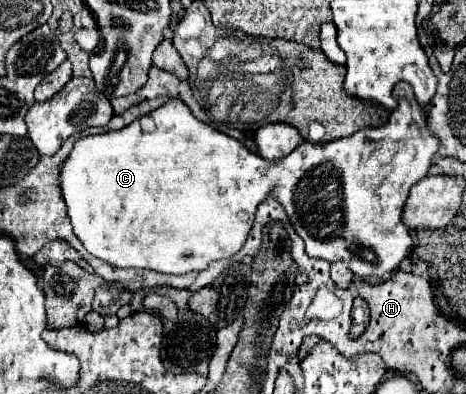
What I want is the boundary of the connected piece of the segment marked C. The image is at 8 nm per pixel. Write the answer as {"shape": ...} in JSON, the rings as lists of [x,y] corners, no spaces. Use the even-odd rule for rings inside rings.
{"shape":[[[397,83],[395,89],[393,89],[393,97],[399,101],[397,109],[391,113],[387,125],[379,127],[379,129],[359,129],[357,133],[349,135],[349,137],[343,137],[343,139],[335,139],[335,141],[329,141],[329,143],[321,143],[321,145],[313,145],[309,141],[303,141],[295,151],[291,151],[287,157],[281,157],[281,159],[275,159],[275,161],[265,161],[261,159],[259,155],[251,153],[243,143],[231,139],[229,135],[213,129],[211,125],[199,121],[195,115],[191,115],[189,107],[185,107],[181,101],[177,99],[171,99],[167,103],[163,103],[161,107],[157,107],[155,111],[149,113],[149,117],[155,121],[155,129],[153,131],[143,131],[141,129],[141,121],[135,119],[131,125],[119,129],[119,131],[109,131],[109,133],[101,133],[101,135],[89,135],[89,137],[81,137],[71,155],[67,157],[67,161],[63,163],[61,167],[61,191],[63,191],[63,199],[65,199],[65,205],[67,205],[67,213],[69,213],[69,219],[73,223],[73,231],[75,235],[79,237],[79,241],[85,245],[85,249],[113,265],[113,267],[135,267],[135,269],[151,269],[151,271],[159,271],[159,273],[169,273],[169,275],[183,275],[183,273],[191,273],[191,271],[203,271],[209,267],[211,261],[219,261],[219,259],[227,259],[231,255],[235,255],[249,231],[251,231],[251,225],[253,225],[253,217],[257,213],[257,205],[265,201],[265,197],[269,195],[269,191],[277,197],[277,201],[285,207],[297,235],[305,241],[305,251],[309,257],[317,257],[317,259],[325,259],[325,261],[347,261],[349,263],[349,269],[359,275],[359,277],[389,277],[397,267],[399,263],[409,255],[411,251],[411,245],[413,245],[413,239],[411,239],[411,233],[409,229],[403,225],[401,221],[401,215],[403,215],[403,207],[405,207],[405,201],[409,197],[409,189],[421,181],[427,171],[429,171],[429,165],[431,165],[431,159],[433,155],[437,153],[439,149],[439,141],[435,137],[429,135],[429,129],[425,125],[427,121],[427,115],[423,111],[421,105],[417,105],[415,97],[413,97],[413,89],[409,89],[409,85],[405,83]]]}

